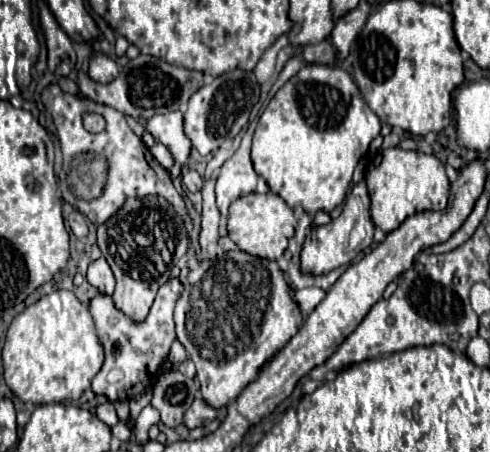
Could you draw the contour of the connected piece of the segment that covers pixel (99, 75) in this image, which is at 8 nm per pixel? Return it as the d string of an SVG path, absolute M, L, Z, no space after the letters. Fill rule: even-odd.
M96 55L90 59L90 67L88 67L88 75L98 81L98 83L110 83L118 77L118 65L112 57L108 55Z

